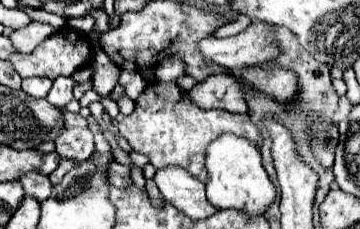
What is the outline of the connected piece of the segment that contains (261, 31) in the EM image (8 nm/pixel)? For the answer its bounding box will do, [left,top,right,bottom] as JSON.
[198,21,278,71]

